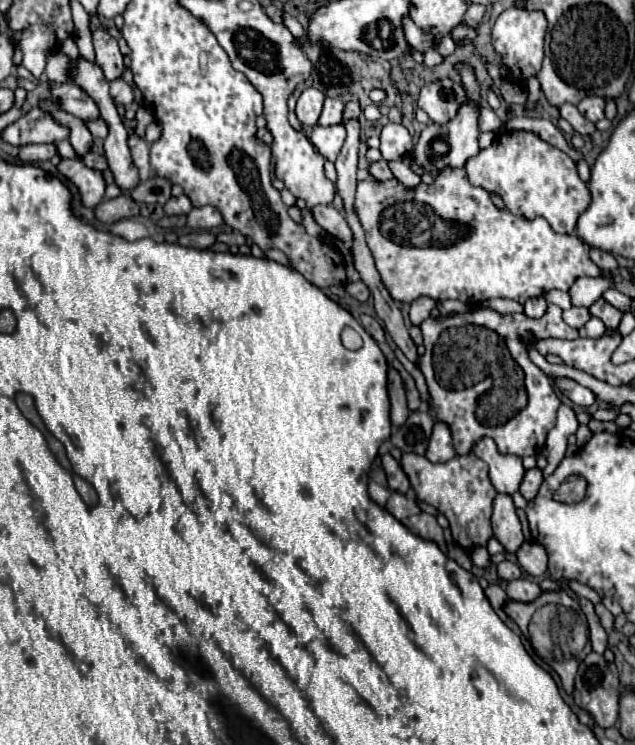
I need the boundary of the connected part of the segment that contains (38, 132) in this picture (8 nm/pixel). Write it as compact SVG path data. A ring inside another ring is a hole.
M32 108L2 132L4 142L12 146L26 146L36 142L60 142L68 136L70 130L56 122L54 116L42 108Z

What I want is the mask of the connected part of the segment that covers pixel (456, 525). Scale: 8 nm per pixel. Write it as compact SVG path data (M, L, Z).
M470 452L464 456L458 454L452 460L442 462L442 464L432 464L426 456L404 454L400 464L402 464L406 476L410 478L410 484L414 488L416 496L422 502L434 506L438 512L442 512L448 518L452 538L464 550L472 550L472 548L488 544L488 540L492 538L490 504L492 504L496 490L490 484L484 460L480 460L478 456L474 456Z

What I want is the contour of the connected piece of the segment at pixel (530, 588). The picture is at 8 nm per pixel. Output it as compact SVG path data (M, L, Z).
M526 578L510 582L506 592L508 592L508 598L516 600L516 602L532 602L542 594L540 586L536 582L532 582L532 580L526 580Z

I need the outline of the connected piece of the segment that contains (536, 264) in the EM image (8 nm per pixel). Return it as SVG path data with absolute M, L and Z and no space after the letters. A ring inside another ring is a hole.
M444 168L438 172L438 176L434 178L432 184L424 184L420 182L416 188L406 188L398 178L390 178L390 180L362 180L358 182L358 190L356 190L356 214L360 216L360 222L362 222L362 228L366 232L366 242L368 242L368 248L374 256L374 262L376 262L376 268L382 276L382 282L384 286L388 288L390 296L398 302L406 302L406 304L412 304L416 298L420 296L430 296L434 298L436 302L440 300L460 300L464 302L466 306L474 308L476 304L488 300L488 298L510 298L510 300L516 300L520 304L524 304L528 298L534 298L534 296L542 296L550 290L570 290L570 286L578 280L578 278L600 278L600 276L606 276L604 270L600 270L588 256L588 246L576 236L576 234L558 234L550 228L550 224L544 220L544 218L534 218L534 220L528 220L524 216L514 216L512 212L508 210L500 210L494 206L494 202L490 200L490 194L484 190L484 188L478 188L478 186L472 186L468 176L466 176L466 170L464 168Z

